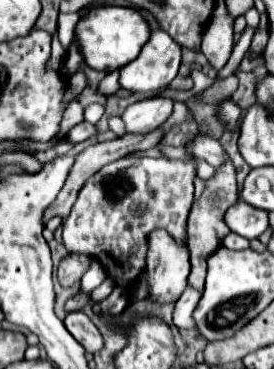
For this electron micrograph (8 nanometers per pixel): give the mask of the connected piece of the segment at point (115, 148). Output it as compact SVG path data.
M154 130L154 132L144 134L144 136L142 136L142 134L134 134L134 136L132 136L132 134L124 134L122 138L108 140L108 142L100 142L100 144L94 144L94 146L82 150L82 152L76 156L76 162L74 162L74 166L72 166L72 170L70 170L70 174L68 174L62 190L58 192L56 200L44 210L42 222L46 224L54 214L66 214L66 212L70 212L70 206L74 204L74 198L78 196L78 190L82 188L82 184L86 182L86 178L90 178L92 174L96 174L96 170L100 170L104 164L110 164L110 162L114 162L114 160L120 160L120 158L124 158L124 156L128 156L128 154L134 154L136 150L154 148L156 144L160 144L160 140L162 140L162 132L160 132L160 130Z

